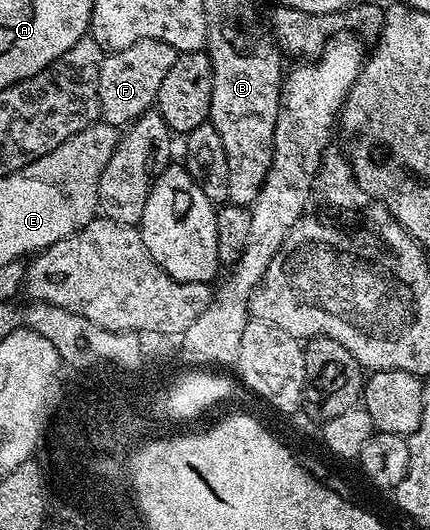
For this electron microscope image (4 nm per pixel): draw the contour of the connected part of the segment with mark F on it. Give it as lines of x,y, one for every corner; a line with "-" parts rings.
146,38
129,48
110,51
99,63
99,117
113,127
123,128
155,106
161,80
173,68
177,51
161,40

